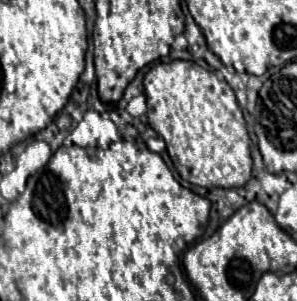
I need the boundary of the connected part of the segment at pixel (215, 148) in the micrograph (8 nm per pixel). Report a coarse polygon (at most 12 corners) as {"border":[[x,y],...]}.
{"border":[[155,64],[148,124],[195,186],[239,188],[251,140],[235,92]]}

